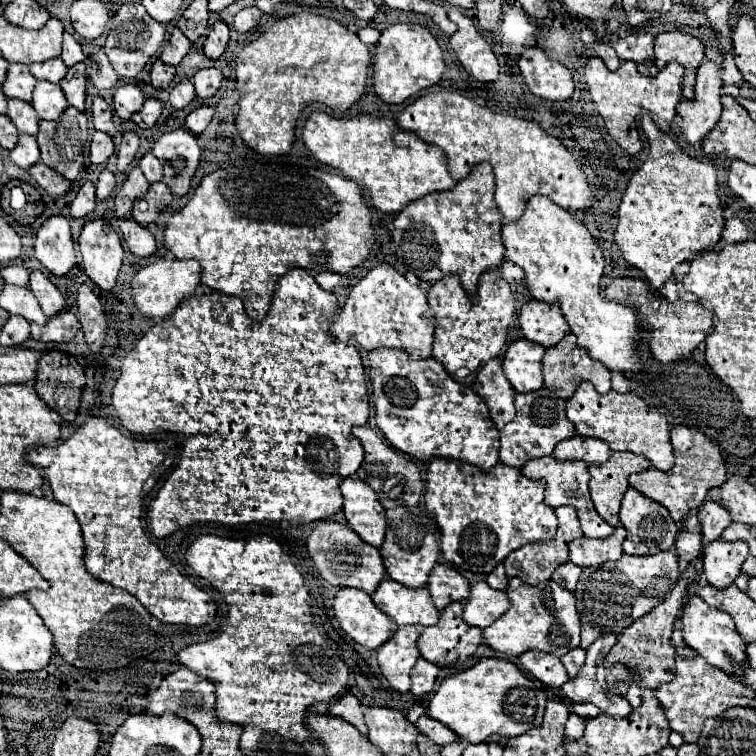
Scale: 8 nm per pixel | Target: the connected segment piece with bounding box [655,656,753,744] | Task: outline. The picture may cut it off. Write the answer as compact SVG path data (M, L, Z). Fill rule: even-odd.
M675 656L675 678L655 688L655 698L665 710L669 720L669 728L683 736L685 744L697 742L703 724L707 718L719 716L721 712L737 706L749 706L753 700L753 690L741 684L737 678L727 676L723 670L707 664L701 656L695 658L681 658Z

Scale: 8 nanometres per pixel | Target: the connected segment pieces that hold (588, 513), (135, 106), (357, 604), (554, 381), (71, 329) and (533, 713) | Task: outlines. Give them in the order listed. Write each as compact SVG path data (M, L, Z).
M545 456L545 458L537 458L537 460L531 460L523 466L521 470L527 478L543 478L547 482L545 486L545 504L551 506L551 508L559 508L559 506L573 506L577 510L577 516L579 516L579 522L581 522L581 530L587 538L605 538L609 534L613 534L613 526L609 526L599 514L597 510L593 508L593 502L589 498L589 470L587 470L587 464L585 462L561 462L553 456Z
M125 84L117 88L113 96L113 108L121 120L131 120L131 116L143 108L143 102L145 94L135 84Z
M341 588L335 596L333 610L341 628L369 650L385 644L397 630L397 624L387 614L381 614L363 590Z
M567 334L557 346L547 348L543 356L543 376L545 376L545 388L553 390L563 400L571 398L583 380L591 382L599 390L599 394L607 394L611 390L611 372L601 362L589 358L581 348L577 348L573 334Z
M65 310L63 314L53 316L45 324L45 328L35 326L31 338L39 342L69 342L77 334L77 330L79 330L77 316L71 310Z
M481 658L473 668L461 674L453 674L441 682L439 690L429 702L429 716L451 728L461 740L467 740L469 744L481 744L487 742L493 734L499 734L501 738L511 738L529 732L533 726L541 726L545 704L545 690L537 690L535 682L513 662L501 658Z

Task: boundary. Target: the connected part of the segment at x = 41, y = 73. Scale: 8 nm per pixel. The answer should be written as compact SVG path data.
M53 58L53 60L41 62L41 64L33 64L29 68L37 80L47 80L53 84L59 84L61 78L65 78L65 74L67 74L67 66L63 64L61 58Z

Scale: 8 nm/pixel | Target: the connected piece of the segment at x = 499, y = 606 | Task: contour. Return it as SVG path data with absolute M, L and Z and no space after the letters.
M477 582L465 602L463 620L475 628L487 628L509 610L509 598L501 590L493 590L487 582Z

